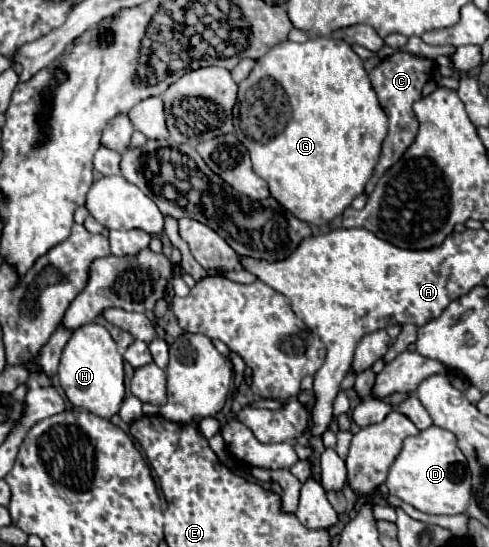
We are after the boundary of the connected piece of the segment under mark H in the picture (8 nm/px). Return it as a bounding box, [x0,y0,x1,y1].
[58,323,124,419]

